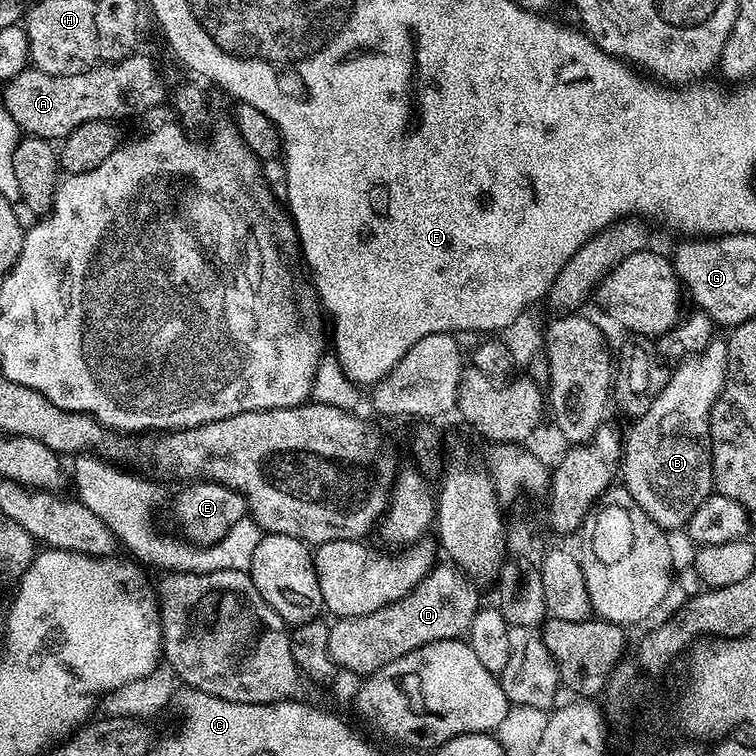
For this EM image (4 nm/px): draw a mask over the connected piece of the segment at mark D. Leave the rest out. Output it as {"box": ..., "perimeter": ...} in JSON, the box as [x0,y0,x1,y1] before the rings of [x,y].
{"box":[328,563,482,678],"perimeter":[[[437,563],[402,598],[382,606],[365,616],[345,616],[335,621],[330,628],[328,649],[337,669],[357,672],[363,678],[377,672],[382,666],[439,640],[454,640],[463,637],[471,626],[482,601],[476,593],[477,585],[469,580],[455,564]]]}

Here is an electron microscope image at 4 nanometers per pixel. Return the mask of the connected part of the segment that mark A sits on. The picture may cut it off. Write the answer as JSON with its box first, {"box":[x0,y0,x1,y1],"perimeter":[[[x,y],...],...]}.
{"box":[2,54,165,142],"perimeter":[[[133,54],[124,60],[97,63],[97,68],[85,67],[63,76],[46,74],[35,66],[22,69],[4,85],[2,103],[14,118],[17,129],[43,140],[59,142],[82,122],[91,120],[119,121],[119,116],[144,112],[165,103],[164,80],[156,64],[148,56]]]}

